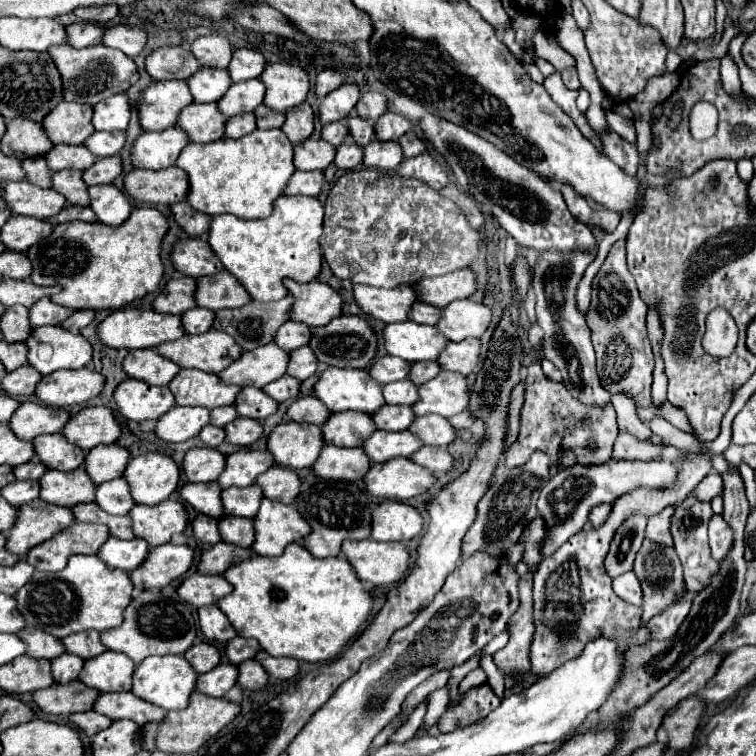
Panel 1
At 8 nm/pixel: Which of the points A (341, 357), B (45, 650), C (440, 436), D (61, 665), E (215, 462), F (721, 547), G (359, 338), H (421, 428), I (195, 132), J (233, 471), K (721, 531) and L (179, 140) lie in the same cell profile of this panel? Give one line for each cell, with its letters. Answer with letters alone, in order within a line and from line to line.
A G
B
C H
D
E
F K
I
J
L

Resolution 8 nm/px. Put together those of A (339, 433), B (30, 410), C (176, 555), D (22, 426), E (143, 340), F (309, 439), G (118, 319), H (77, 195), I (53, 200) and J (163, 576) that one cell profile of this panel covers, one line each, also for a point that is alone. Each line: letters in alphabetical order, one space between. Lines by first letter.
A
B D
C J
E G
F
H
I

